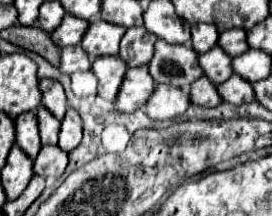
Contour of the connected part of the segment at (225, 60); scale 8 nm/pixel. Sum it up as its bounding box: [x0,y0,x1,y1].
[198,47,232,85]

